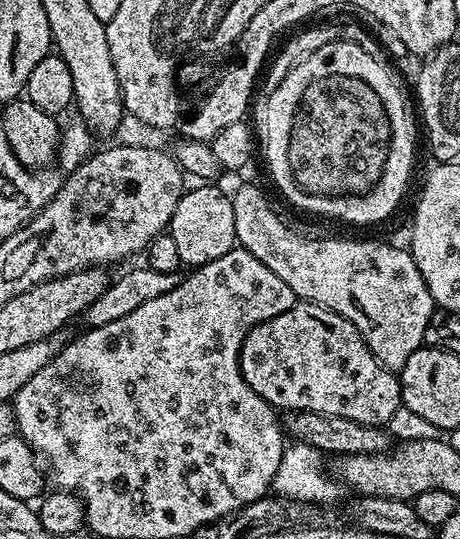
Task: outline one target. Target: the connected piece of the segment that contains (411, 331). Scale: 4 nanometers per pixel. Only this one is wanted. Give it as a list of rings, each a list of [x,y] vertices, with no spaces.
[[[241,186],[237,191],[232,191],[231,197],[240,249],[251,252],[255,260],[267,264],[267,268],[271,268],[271,272],[275,272],[275,276],[279,276],[279,280],[283,280],[283,284],[287,284],[298,299],[315,302],[346,318],[363,336],[367,348],[383,369],[399,372],[407,360],[422,349],[435,303],[408,249],[400,250],[389,242],[372,242],[369,238],[308,238],[305,234],[296,234],[273,211],[272,204],[257,186]]]

